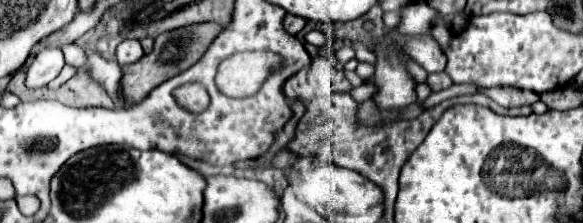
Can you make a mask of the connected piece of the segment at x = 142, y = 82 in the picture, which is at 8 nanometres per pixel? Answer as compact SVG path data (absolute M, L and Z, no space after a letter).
M200 22L200 24L190 24L184 28L176 28L176 30L158 34L154 38L154 50L148 56L142 56L138 62L134 62L130 66L124 66L124 92L128 92L128 96L132 96L132 100L142 102L156 86L160 86L168 78L174 78L180 72L194 66L222 30L224 30L224 26L220 26L216 22Z

